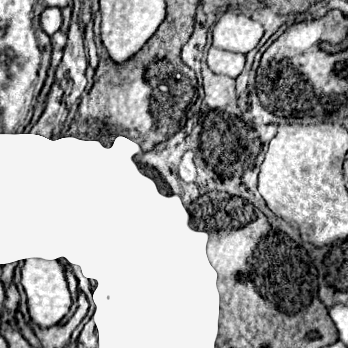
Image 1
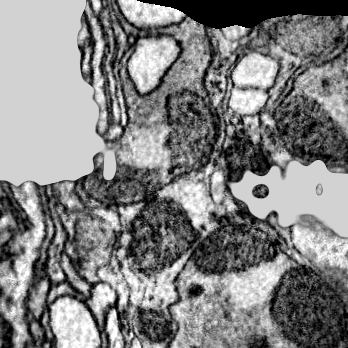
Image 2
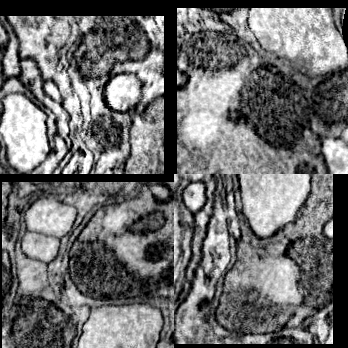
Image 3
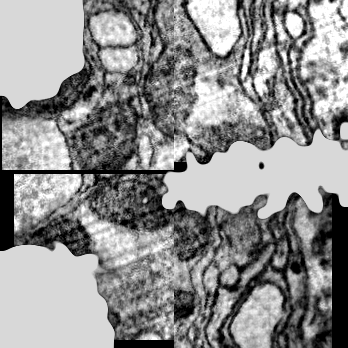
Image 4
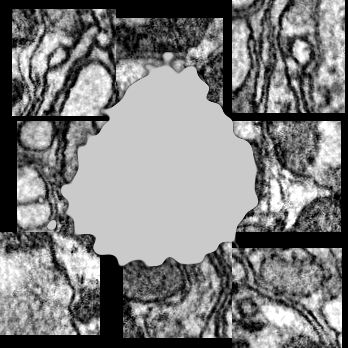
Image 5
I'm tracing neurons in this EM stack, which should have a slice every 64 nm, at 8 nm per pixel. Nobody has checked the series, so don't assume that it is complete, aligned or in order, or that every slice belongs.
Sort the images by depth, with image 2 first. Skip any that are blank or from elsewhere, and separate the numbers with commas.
2, 4, 5, 1, 3

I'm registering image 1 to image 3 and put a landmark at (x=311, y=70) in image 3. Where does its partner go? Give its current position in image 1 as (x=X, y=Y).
(x=322, y=236)

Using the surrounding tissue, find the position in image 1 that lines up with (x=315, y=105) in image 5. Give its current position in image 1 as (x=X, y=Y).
(x=35, y=74)

